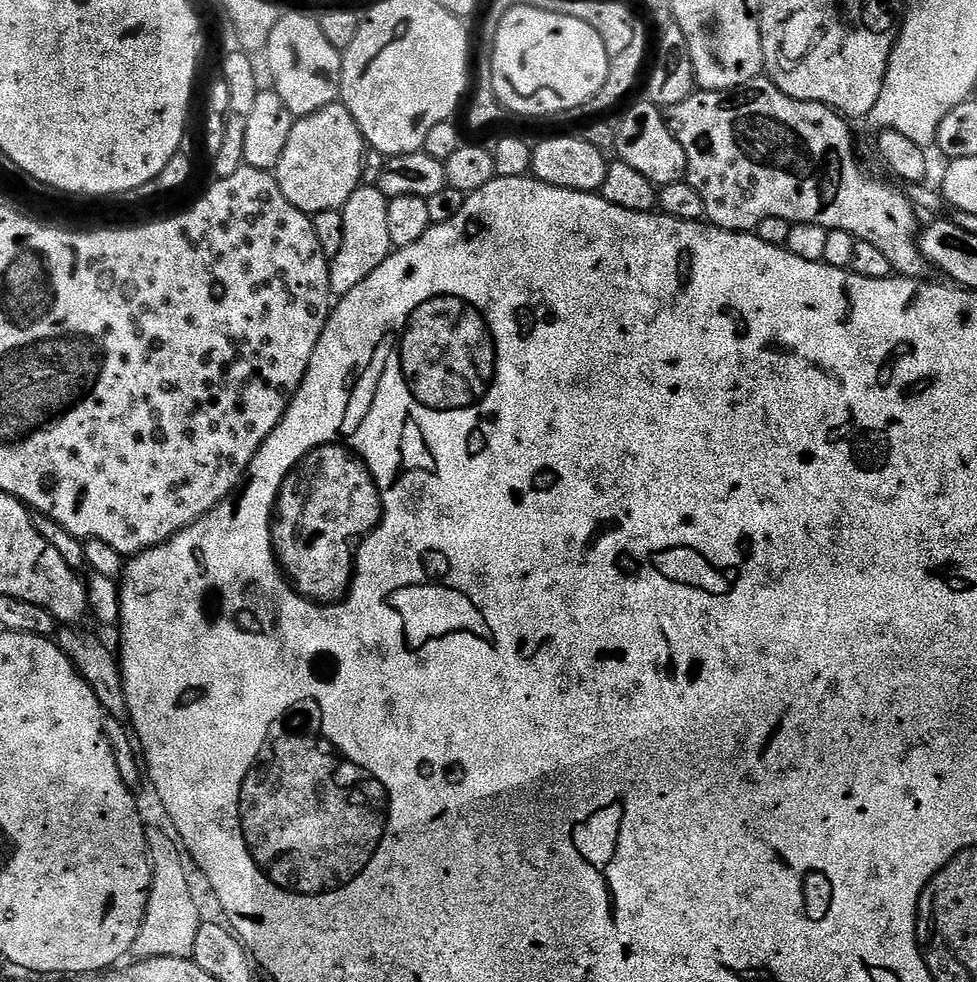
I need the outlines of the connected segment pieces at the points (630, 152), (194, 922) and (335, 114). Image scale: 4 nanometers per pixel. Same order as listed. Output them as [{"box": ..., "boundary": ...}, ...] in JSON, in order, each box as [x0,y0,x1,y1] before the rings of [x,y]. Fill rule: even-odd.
[{"box":[616,102,688,186],"boundary":[[[651,102],[636,104],[620,120],[620,125],[616,128],[616,153],[619,159],[626,162],[626,166],[634,166],[634,170],[639,170],[645,178],[650,178],[650,182],[657,186],[663,186],[670,182],[678,182],[688,175],[688,163],[686,162],[686,150],[682,150],[682,142],[674,138],[670,130],[665,113],[657,105]]]},{"box":[131,827,202,960],"boundary":[[[149,827],[147,833],[148,859],[152,861],[152,885],[148,891],[148,905],[140,927],[140,936],[134,942],[131,955],[136,958],[157,956],[187,960],[194,954],[194,942],[198,938],[198,926],[202,922],[200,904],[188,881],[189,865],[181,845],[174,839],[171,831],[163,832],[160,828]]]},{"box":[274,102,365,214],"boundary":[[[337,102],[309,116],[299,117],[293,123],[274,175],[282,194],[286,194],[298,210],[309,214],[322,210],[339,212],[350,194],[361,187],[365,155],[364,135],[358,130],[358,122],[354,122],[343,102]]]}]

